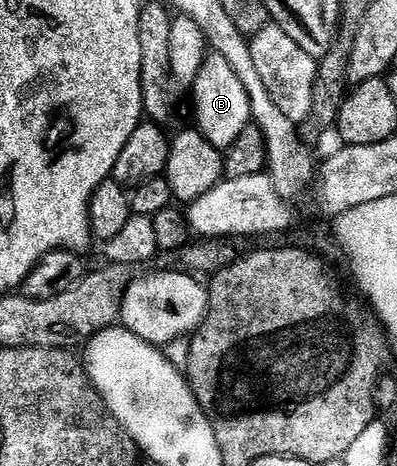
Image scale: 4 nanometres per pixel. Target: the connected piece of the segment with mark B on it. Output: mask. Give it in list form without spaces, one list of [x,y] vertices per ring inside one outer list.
[[[210,52],[202,62],[200,72],[194,83],[191,83],[190,90],[196,129],[205,136],[208,144],[225,152],[236,140],[236,136],[240,136],[240,132],[244,132],[244,128],[252,122],[250,97],[244,84],[240,82],[236,72],[232,72],[232,66],[228,64],[228,60],[224,60],[224,56]]]

